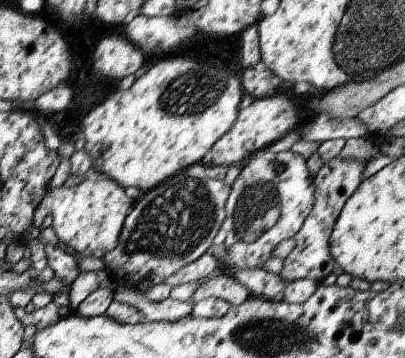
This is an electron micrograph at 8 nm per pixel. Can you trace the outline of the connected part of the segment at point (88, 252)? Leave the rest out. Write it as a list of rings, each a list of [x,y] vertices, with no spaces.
[[[93,176],[81,183],[49,192],[34,212],[33,225],[40,227],[46,216],[53,216],[52,228],[58,240],[66,246],[71,246],[76,254],[82,257],[97,256],[103,258],[119,244],[119,234],[123,230],[125,218],[134,205],[133,199],[127,197],[125,189],[121,188],[115,180],[101,176]]]

